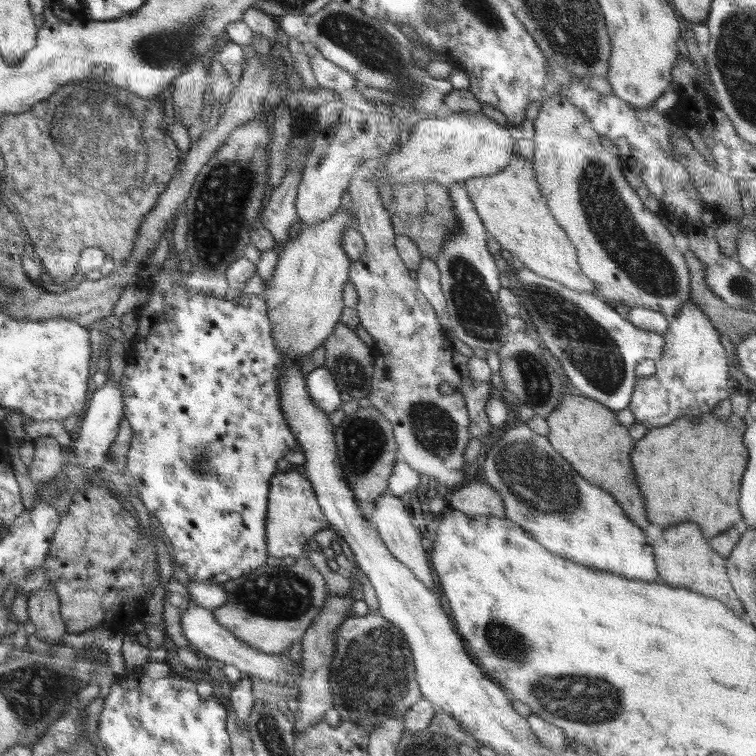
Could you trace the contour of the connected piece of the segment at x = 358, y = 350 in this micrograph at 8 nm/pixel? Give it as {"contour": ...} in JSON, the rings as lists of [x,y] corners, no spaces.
{"contour":[[[342,323],[336,325],[334,332],[328,336],[323,344],[324,348],[326,348],[326,358],[324,359],[323,367],[330,372],[334,383],[345,398],[356,401],[361,398],[367,398],[368,393],[370,393],[375,361],[370,347],[358,337],[355,331]]]}

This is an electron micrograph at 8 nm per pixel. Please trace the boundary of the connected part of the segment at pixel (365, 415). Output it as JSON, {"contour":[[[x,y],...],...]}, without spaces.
{"contour":[[[372,406],[359,407],[356,412],[346,415],[333,432],[338,460],[346,476],[346,484],[352,488],[352,494],[358,502],[358,508],[366,520],[372,521],[376,500],[386,494],[388,477],[392,475],[394,461],[399,457],[392,424],[384,418],[382,412]]]}

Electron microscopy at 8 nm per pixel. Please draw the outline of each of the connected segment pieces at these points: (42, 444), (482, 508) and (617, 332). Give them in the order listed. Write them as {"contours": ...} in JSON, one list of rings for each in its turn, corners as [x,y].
{"contours":[[[[36,437],[32,440],[35,446],[34,460],[27,465],[27,470],[32,482],[36,485],[50,482],[60,472],[63,465],[62,445],[54,437]]],[[[468,481],[466,486],[456,490],[449,501],[449,509],[456,509],[464,512],[468,516],[495,516],[501,519],[505,518],[504,501],[502,495],[494,490],[490,484]]],[[[518,267],[520,286],[512,288],[538,332],[541,346],[562,366],[564,376],[580,394],[618,412],[628,408],[637,375],[634,370],[644,359],[656,360],[664,351],[664,336],[642,330],[622,318],[614,305],[592,292],[572,290],[556,280]]]]}

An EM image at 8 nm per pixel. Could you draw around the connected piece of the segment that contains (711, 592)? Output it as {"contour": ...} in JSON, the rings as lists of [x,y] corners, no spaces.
{"contour":[[[682,522],[674,528],[664,530],[654,544],[654,556],[656,556],[656,570],[660,572],[659,578],[666,584],[677,588],[688,588],[693,592],[716,598],[740,618],[745,614],[744,606],[732,589],[728,578],[725,558],[710,548],[708,539],[704,538],[698,524]]]}

